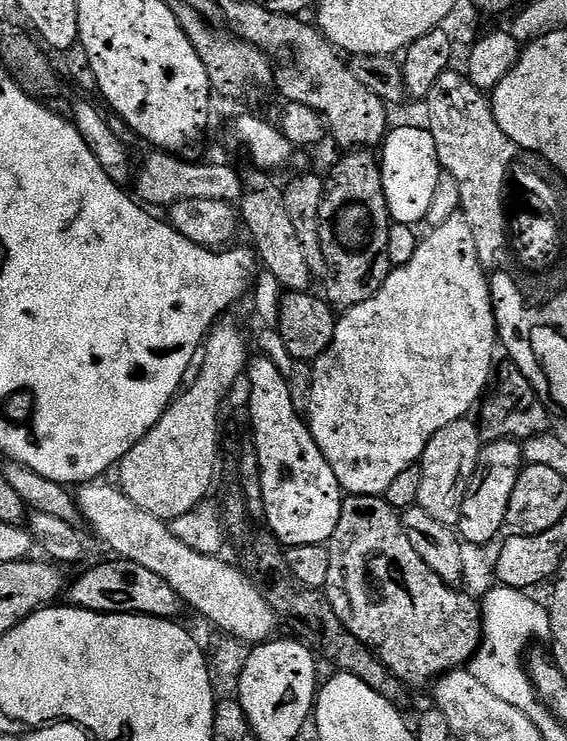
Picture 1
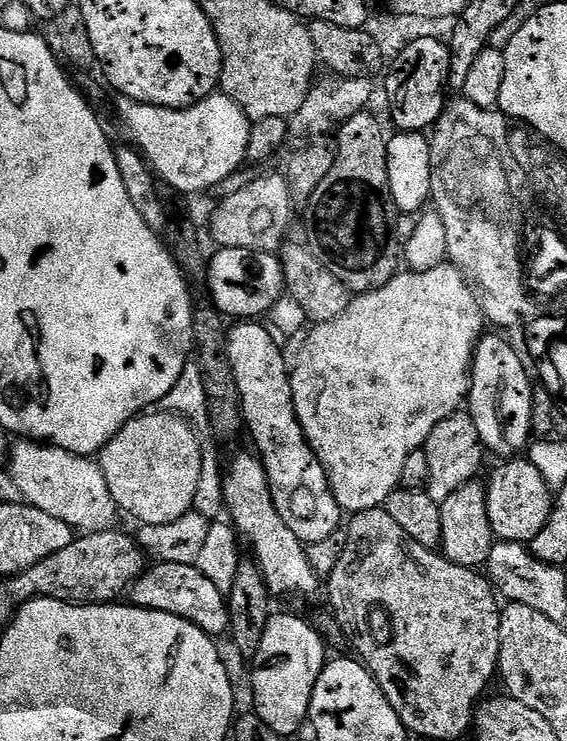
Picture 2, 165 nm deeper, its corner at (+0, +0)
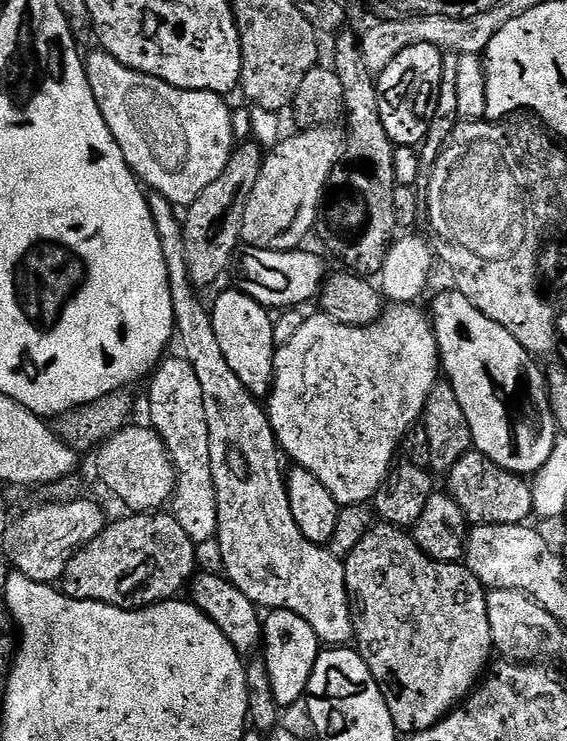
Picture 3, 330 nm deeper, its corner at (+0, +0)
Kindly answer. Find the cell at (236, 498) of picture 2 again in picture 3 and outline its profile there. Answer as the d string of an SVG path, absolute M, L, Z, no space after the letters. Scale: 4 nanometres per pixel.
M157 192L148 196L148 205L150 218L154 218L154 230L158 230L158 242L162 242L162 258L166 258L166 274L170 282L170 298L176 323L175 335L178 344L180 340L184 347L182 356L193 366L199 385L202 386L206 425L209 426L210 469L213 471L214 490L217 491L218 524L215 539L221 546L223 575L261 609L292 612L298 620L310 622L312 635L320 639L321 645L351 645L354 640L352 607L348 605L344 560L328 551L327 547L310 542L306 534L298 530L298 522L294 522L294 514L290 510L286 472L283 467L280 469L280 445L276 443L265 405L252 396L250 390L242 386L242 378L230 370L230 362L226 362L226 354L222 354L218 334L214 334L209 305L203 304L196 297L198 290L186 266L184 225L178 212L176 216L177 205L171 204Z

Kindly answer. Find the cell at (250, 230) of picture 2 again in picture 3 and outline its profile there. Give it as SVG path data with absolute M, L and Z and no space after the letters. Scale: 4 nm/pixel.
M339 127L309 128L297 136L285 135L265 155L262 174L254 182L246 214L242 214L241 241L247 247L291 252L299 249L308 235L313 235L322 211L328 179L344 158L346 136Z

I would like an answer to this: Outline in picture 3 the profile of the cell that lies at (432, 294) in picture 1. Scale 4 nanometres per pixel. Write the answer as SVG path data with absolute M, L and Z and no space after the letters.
M415 303L395 304L385 307L380 313L380 319L370 326L359 328L358 326L342 326L334 322L330 317L323 314L309 315L308 320L290 342L279 345L276 349L276 361L274 362L274 382L272 390L266 397L266 411L268 421L276 435L276 443L280 445L281 453L292 459L291 463L297 468L310 470L326 490L336 499L336 503L343 506L346 504L368 504L375 497L377 490L382 486L386 474L391 470L398 456L400 440L409 430L417 427L418 421L423 417L426 398L430 398L432 387L441 379L442 365L440 351L436 335L432 329L432 321L429 313L418 308Z

